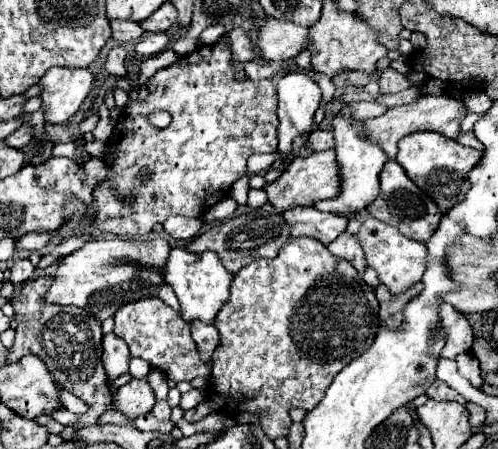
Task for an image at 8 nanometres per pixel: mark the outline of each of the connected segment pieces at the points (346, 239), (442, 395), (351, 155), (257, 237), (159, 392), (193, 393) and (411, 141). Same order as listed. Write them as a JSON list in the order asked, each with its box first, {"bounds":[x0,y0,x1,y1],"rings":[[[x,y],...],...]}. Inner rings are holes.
[{"bounds":[327,232,367,274],"rings":[[[343,232],[343,236],[337,236],[337,240],[333,240],[327,248],[329,248],[329,252],[331,252],[333,256],[343,258],[343,260],[347,260],[347,262],[351,262],[351,264],[353,264],[353,268],[355,268],[359,274],[363,274],[363,272],[365,272],[367,264],[363,262],[365,258],[363,258],[361,244],[359,244],[357,236],[349,236],[349,234],[345,234],[345,232]]]},{"bounds":[427,380,465,404],"rings":[[[437,380],[427,392],[427,398],[431,398],[431,400],[455,400],[455,402],[459,402],[459,404],[465,404],[465,398],[461,396],[461,394],[457,394],[453,388],[449,388],[445,382],[441,382],[441,380]]]},{"bounds":[314,106,387,216],"rings":[[[343,106],[343,110],[333,120],[333,134],[335,134],[335,162],[339,166],[339,194],[331,200],[317,201],[314,207],[319,212],[331,212],[339,216],[347,214],[359,214],[365,210],[377,196],[379,196],[379,172],[383,164],[387,162],[387,154],[381,152],[377,144],[371,144],[367,138],[363,138],[357,128],[351,126],[353,116],[349,112],[349,106]]]},{"bounds":[185,212,289,274],"rings":[[[251,212],[247,216],[239,216],[239,218],[215,224],[205,234],[193,238],[185,248],[189,252],[193,252],[193,254],[201,254],[201,252],[211,250],[223,260],[223,266],[231,274],[237,274],[243,266],[247,266],[253,260],[275,258],[277,252],[281,250],[281,246],[287,240],[289,240],[289,232],[287,232],[287,224],[283,224],[281,214],[257,214],[257,212]]]},{"bounds":[149,368,169,402],"rings":[[[151,368],[149,372],[149,384],[153,388],[153,394],[155,394],[155,400],[161,402],[167,398],[167,392],[169,392],[169,386],[167,386],[167,378],[163,376],[163,372],[159,372],[157,368]]]},{"bounds":[179,389,206,411],"rings":[[[192,389],[191,391],[182,394],[179,407],[183,411],[187,411],[191,408],[197,406],[197,404],[204,401],[206,398],[206,394],[202,390]]]},{"bounds":[397,132,481,214],"rings":[[[417,132],[405,136],[399,142],[397,162],[405,168],[407,176],[431,196],[437,208],[447,214],[455,204],[459,204],[465,194],[461,194],[461,178],[481,160],[481,152],[475,148],[465,148],[447,136],[439,136],[433,132]]]}]

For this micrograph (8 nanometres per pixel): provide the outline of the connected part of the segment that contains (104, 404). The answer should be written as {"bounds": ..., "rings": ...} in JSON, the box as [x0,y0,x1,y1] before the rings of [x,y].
{"bounds":[7,278,111,428],"rings":[[[37,278],[29,280],[9,302],[15,310],[15,318],[19,322],[15,344],[9,350],[7,362],[19,362],[27,354],[35,354],[45,366],[51,370],[53,382],[71,394],[79,396],[83,402],[89,404],[85,416],[79,416],[71,426],[85,428],[97,424],[103,412],[109,408],[111,390],[107,386],[107,376],[103,376],[103,362],[101,362],[101,324],[87,316],[87,312],[79,312],[77,308],[57,306],[57,304],[43,304],[43,292],[47,292],[47,284],[51,278]]]}

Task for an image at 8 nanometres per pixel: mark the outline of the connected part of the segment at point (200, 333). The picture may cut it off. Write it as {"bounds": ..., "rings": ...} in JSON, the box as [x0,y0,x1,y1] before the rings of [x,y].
{"bounds":[191,324,219,364],"rings":[[[191,324],[191,336],[197,344],[197,352],[205,364],[211,364],[211,356],[215,346],[219,344],[219,332],[215,332],[215,324]]]}

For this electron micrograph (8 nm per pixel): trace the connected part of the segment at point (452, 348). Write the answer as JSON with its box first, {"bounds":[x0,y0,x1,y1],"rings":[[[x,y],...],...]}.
{"bounds":[439,304,475,360],"rings":[[[451,304],[439,306],[439,328],[443,328],[443,332],[445,332],[443,358],[455,360],[457,354],[471,352],[471,344],[475,340],[471,324]]]}

